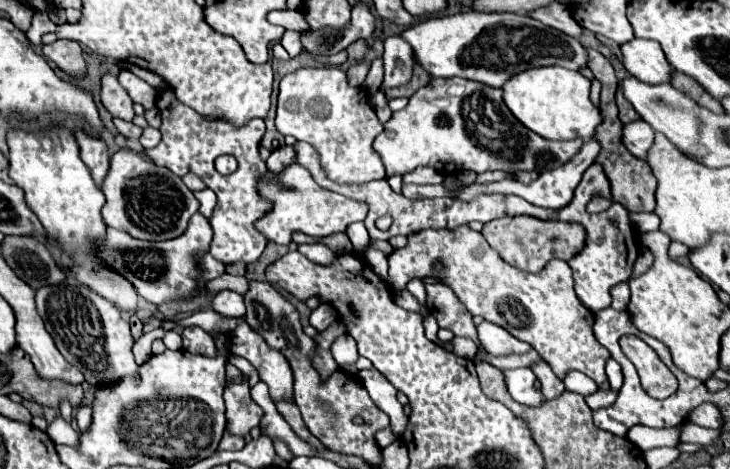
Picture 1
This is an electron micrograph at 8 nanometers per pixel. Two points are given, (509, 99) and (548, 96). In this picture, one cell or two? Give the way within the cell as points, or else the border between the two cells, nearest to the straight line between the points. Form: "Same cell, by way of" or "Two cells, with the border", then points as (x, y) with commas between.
Same cell, by way of (528, 95)

